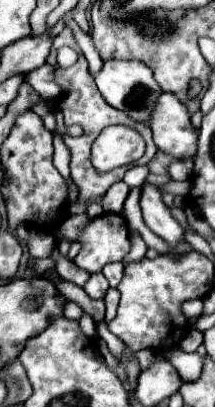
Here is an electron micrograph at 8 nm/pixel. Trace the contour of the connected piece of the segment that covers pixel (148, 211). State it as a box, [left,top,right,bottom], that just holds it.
[141,183,185,247]

